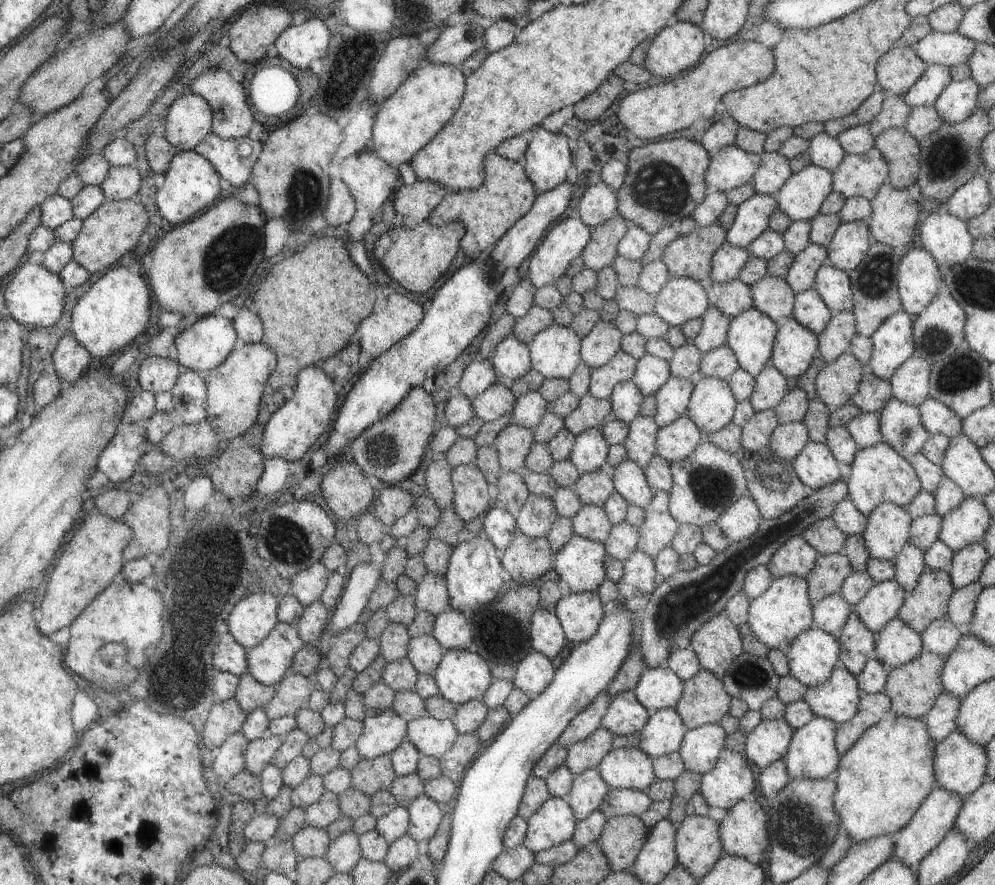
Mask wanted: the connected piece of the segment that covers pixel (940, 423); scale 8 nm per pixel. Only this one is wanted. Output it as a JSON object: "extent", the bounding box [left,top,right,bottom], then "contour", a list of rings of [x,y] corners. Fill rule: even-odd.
{"extent":[918,397,962,438],"contour":[[[927,397],[918,407],[923,428],[930,434],[942,434],[951,438],[961,430],[962,420],[938,400]]]}

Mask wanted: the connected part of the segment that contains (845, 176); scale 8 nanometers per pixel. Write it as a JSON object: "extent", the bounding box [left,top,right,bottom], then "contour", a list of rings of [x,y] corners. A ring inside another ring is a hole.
{"extent":[832,146,886,201],"contour":[[[873,146],[858,155],[846,154],[832,170],[832,191],[843,198],[861,197],[870,201],[886,182],[885,159]]]}

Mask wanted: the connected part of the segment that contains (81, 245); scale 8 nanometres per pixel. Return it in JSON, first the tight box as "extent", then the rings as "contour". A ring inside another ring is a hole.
{"extent":[57,199,147,289],"contour":[[[131,199],[106,200],[96,208],[79,229],[79,234],[70,242],[71,260],[59,270],[57,276],[67,289],[83,284],[93,272],[105,270],[115,264],[119,258],[133,250],[139,244],[139,238],[147,228],[147,212],[140,204],[131,202]]]}

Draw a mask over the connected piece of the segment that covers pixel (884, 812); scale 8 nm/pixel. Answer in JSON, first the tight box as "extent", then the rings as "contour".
{"extent":[827,711,936,843],"contour":[[[887,711],[884,717],[867,728],[865,732],[839,755],[839,762],[827,776],[835,784],[832,806],[839,818],[839,829],[843,830],[851,843],[875,838],[877,836],[892,836],[915,814],[915,810],[925,800],[925,797],[935,787],[933,776],[933,749],[936,743],[929,738],[927,728],[921,718],[895,716]]]}

